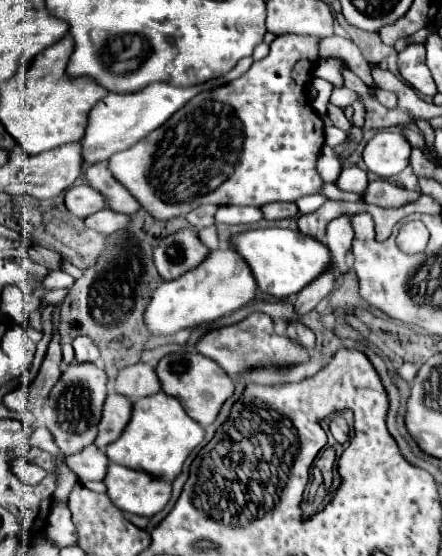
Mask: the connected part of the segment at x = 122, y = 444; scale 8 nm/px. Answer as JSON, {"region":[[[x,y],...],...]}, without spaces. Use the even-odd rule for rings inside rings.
{"region":[[[161,391],[133,403],[131,421],[127,423],[123,435],[111,445],[107,445],[105,453],[113,463],[125,465],[129,469],[147,471],[153,477],[173,481],[181,473],[181,467],[189,453],[201,443],[203,437],[203,427],[185,413],[185,409],[175,397]]]}

